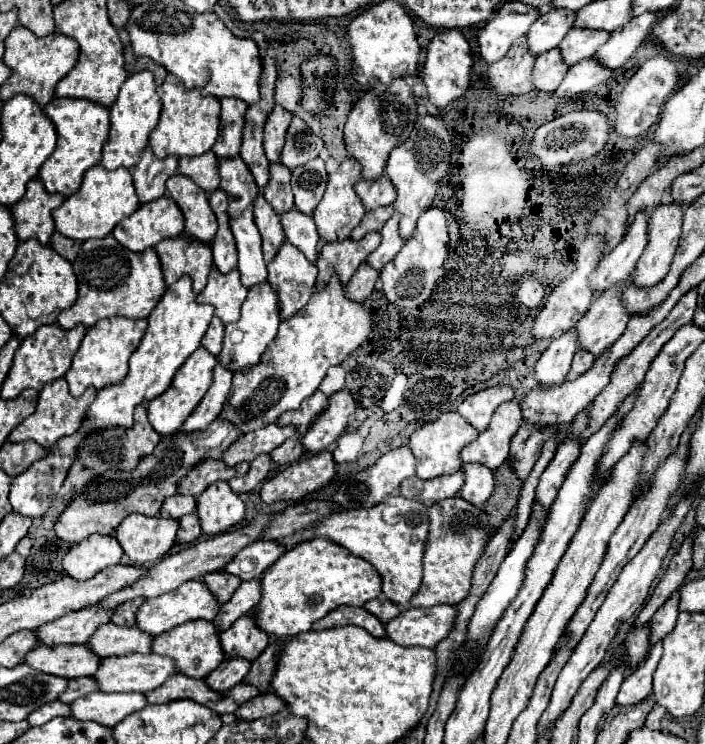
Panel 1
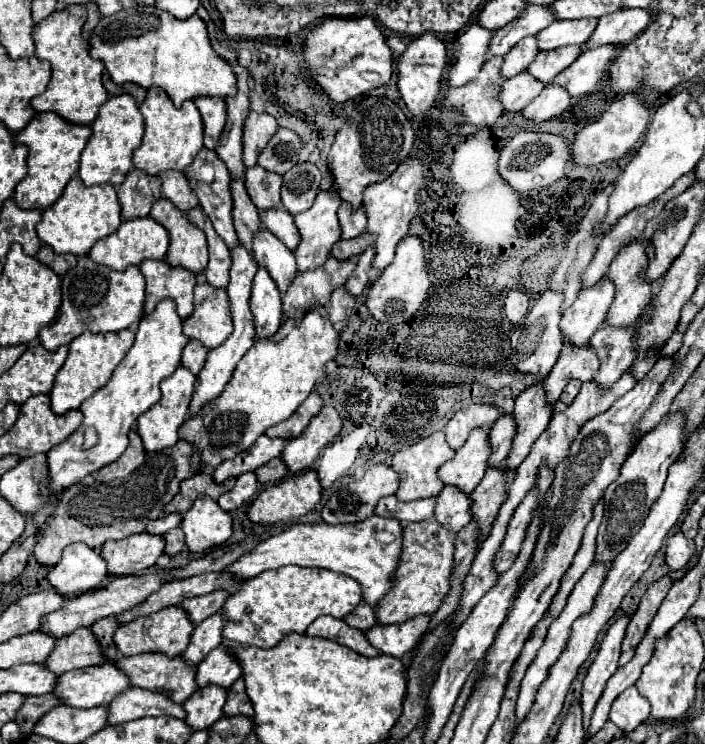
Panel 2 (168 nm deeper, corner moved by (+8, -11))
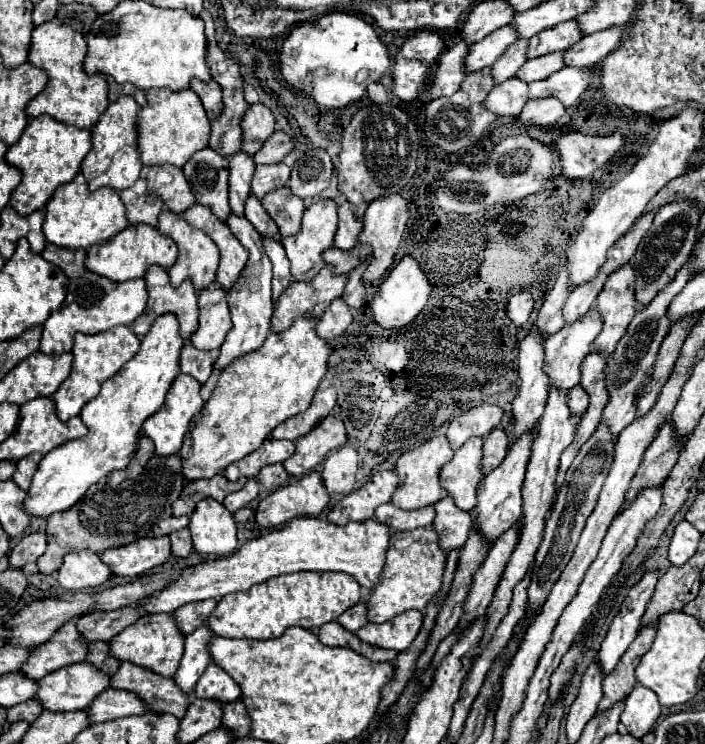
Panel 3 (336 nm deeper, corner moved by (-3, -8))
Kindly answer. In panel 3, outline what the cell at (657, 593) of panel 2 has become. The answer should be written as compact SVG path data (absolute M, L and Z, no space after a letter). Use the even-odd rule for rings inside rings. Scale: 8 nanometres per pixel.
M653 621L651 625L645 625L637 633L635 641L629 645L619 665L603 679L603 699L599 701L599 711L609 709L613 703L625 699L631 693L635 685L635 667L639 665L643 653L647 653L647 649L651 647L651 641L655 639L657 623L659 621Z

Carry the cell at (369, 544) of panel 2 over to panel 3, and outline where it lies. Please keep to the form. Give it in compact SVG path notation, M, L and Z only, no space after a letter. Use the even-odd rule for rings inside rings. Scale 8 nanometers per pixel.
M319 517L291 519L285 527L247 541L229 557L189 567L175 583L167 585L163 591L153 593L149 599L141 601L141 605L149 613L173 613L185 603L211 597L221 599L229 593L249 591L255 583L263 583L271 577L297 571L343 571L353 575L359 585L375 589L385 569L389 533L391 527L373 519L347 523L345 527L337 527Z

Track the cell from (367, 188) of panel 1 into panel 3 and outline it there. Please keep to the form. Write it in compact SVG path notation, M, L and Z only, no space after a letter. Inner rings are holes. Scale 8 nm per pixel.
M343 201L339 205L339 229L335 235L335 247L353 249L357 245L359 229L363 229L363 221L355 217L353 205L349 201Z

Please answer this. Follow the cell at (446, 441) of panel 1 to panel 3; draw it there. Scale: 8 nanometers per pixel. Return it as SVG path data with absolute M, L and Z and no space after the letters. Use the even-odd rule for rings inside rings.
M439 435L431 441L427 441L425 445L413 449L413 451L407 451L403 453L397 463L395 463L395 473L399 475L399 487L397 491L393 493L393 499L397 507L401 509L419 509L419 507L427 507L427 505L435 505L439 499L447 497L447 491L439 485L439 473L443 469L445 463L451 461L453 457L453 449L451 445L447 443L447 437L445 435Z

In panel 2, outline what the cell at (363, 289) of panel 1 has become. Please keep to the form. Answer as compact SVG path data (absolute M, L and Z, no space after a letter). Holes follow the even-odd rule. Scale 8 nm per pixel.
M336 288L332 292L332 296L330 296L328 306L326 306L328 316L332 314L332 318L330 318L332 324L336 326L336 324L344 322L352 314L354 306L356 306L356 298L354 296L348 296L348 292L344 292L344 288Z

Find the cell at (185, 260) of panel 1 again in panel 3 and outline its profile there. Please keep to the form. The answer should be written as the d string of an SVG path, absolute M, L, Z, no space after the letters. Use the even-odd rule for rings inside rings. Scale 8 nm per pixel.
M155 265L145 271L145 283L149 291L149 303L143 315L131 325L135 335L143 337L155 317L163 313L175 313L181 325L181 337L189 337L197 329L199 321L199 305L197 305L197 291L193 281L183 281L179 287L171 287L167 269Z

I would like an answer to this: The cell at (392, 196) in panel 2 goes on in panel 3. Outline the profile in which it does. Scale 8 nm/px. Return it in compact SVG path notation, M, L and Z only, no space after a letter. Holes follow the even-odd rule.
M401 195L379 197L379 199L371 201L371 205L367 207L365 217L363 217L363 231L359 233L359 243L367 243L367 245L373 247L369 267L363 273L363 281L367 281L367 283L377 281L393 267L395 253L397 253L401 237L407 229L407 221L409 221L409 207L407 207L407 201Z

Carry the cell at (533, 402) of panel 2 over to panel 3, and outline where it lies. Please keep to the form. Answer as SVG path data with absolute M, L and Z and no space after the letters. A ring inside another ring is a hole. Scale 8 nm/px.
M535 429L523 433L519 439L513 441L513 445L507 451L507 457L503 459L503 463L491 471L481 487L479 487L479 503L475 505L475 509L471 509L473 521L479 527L479 531L493 543L501 533L505 533L519 517L521 517L521 487L523 487L523 477L527 473L527 461L531 457L531 445L535 441Z

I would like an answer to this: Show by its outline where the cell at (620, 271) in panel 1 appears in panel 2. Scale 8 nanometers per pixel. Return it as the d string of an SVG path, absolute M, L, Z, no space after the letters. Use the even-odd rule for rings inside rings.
M600 280L596 288L586 288L576 302L562 314L560 332L566 344L582 348L588 344L596 328L602 326L604 316L614 300L614 288L608 280Z

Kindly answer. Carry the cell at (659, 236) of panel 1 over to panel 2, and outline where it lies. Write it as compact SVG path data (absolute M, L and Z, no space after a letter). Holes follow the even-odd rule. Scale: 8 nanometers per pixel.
M634 240L632 244L624 246L616 258L612 260L608 272L606 272L606 280L610 280L614 286L616 286L616 296L614 296L614 302L606 314L606 320L604 324L606 326L616 326L616 328L622 328L622 326L628 326L628 324L634 324L634 320L642 314L644 310L644 304L648 304L648 296L652 296L652 284L644 284L640 280L640 272L644 268L644 264L648 264L648 256L644 256L644 248L638 240Z

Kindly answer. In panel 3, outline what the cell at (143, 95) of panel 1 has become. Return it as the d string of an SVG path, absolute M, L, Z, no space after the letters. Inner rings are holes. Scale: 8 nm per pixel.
M119 97L115 103L107 107L103 117L99 117L95 127L91 129L93 147L81 163L81 173L89 185L89 191L95 191L99 187L111 187L123 191L139 179L143 165L137 153L137 137L139 137L137 113L139 113L139 105L133 97Z

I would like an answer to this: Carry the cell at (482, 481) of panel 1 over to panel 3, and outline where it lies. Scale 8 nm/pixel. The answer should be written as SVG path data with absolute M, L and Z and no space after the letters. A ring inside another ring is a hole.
M451 497L437 501L435 511L437 511L437 515L433 521L433 529L439 535L441 547L447 551L455 549L455 547L463 547L467 541L467 531L473 525L471 513L459 509L455 505L455 501L451 501Z

